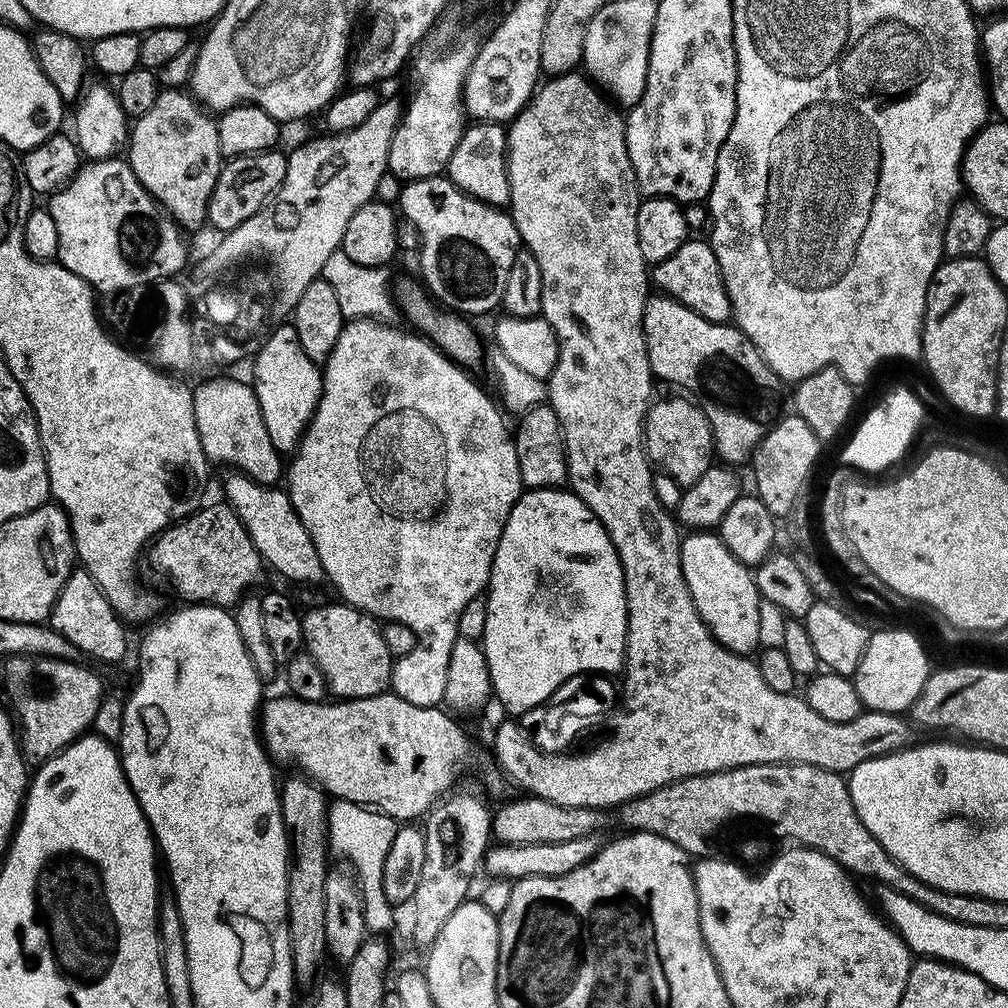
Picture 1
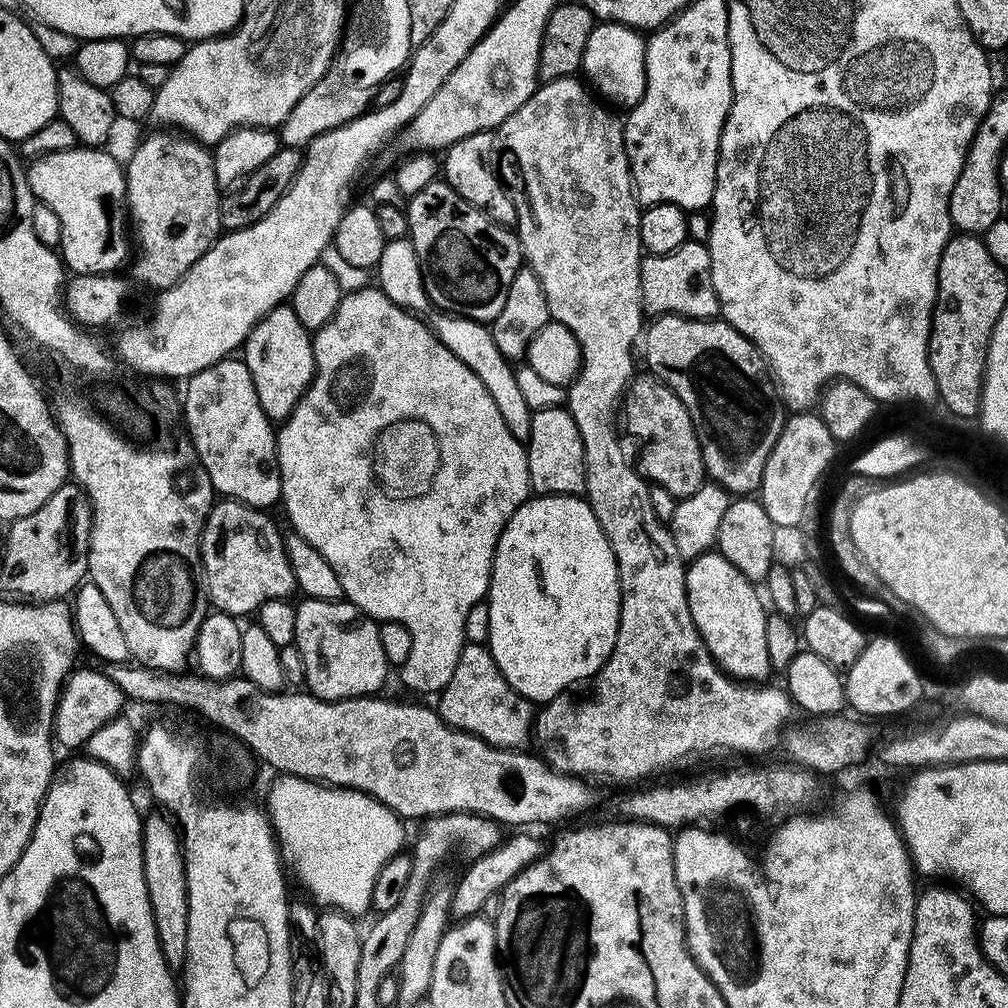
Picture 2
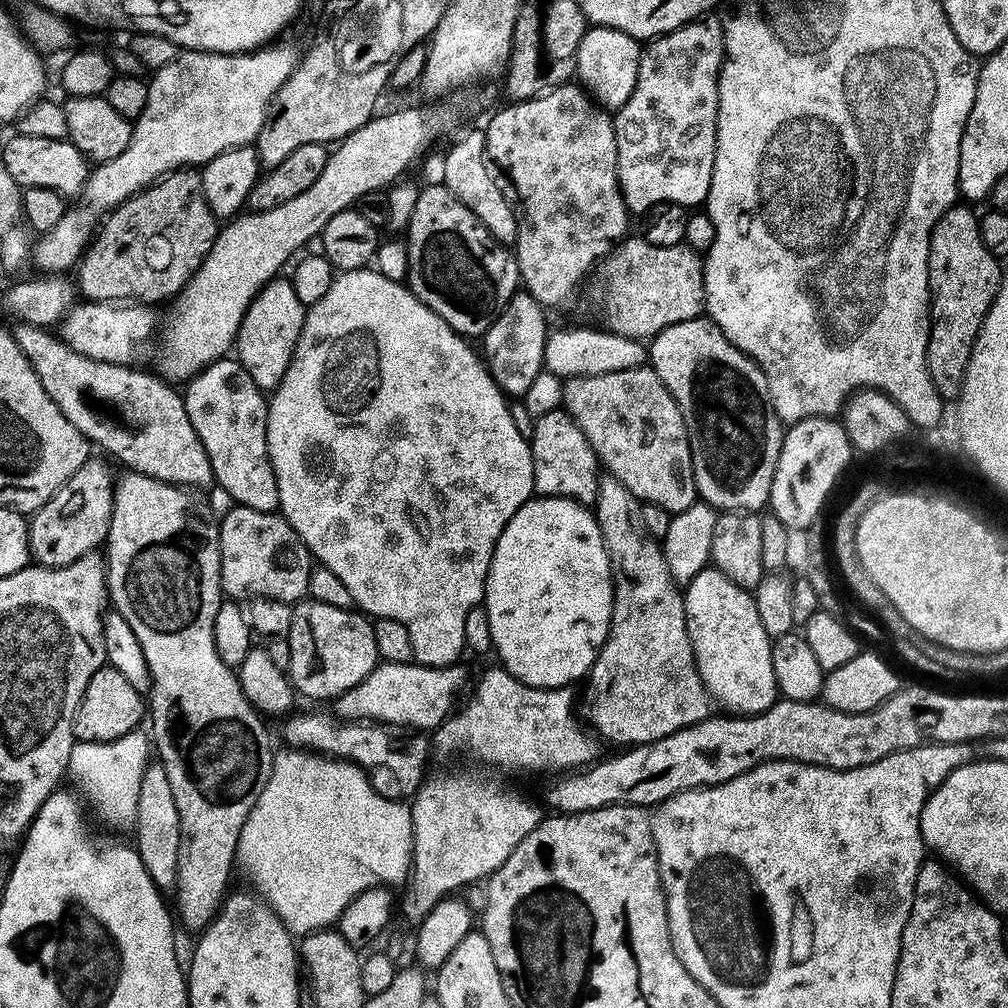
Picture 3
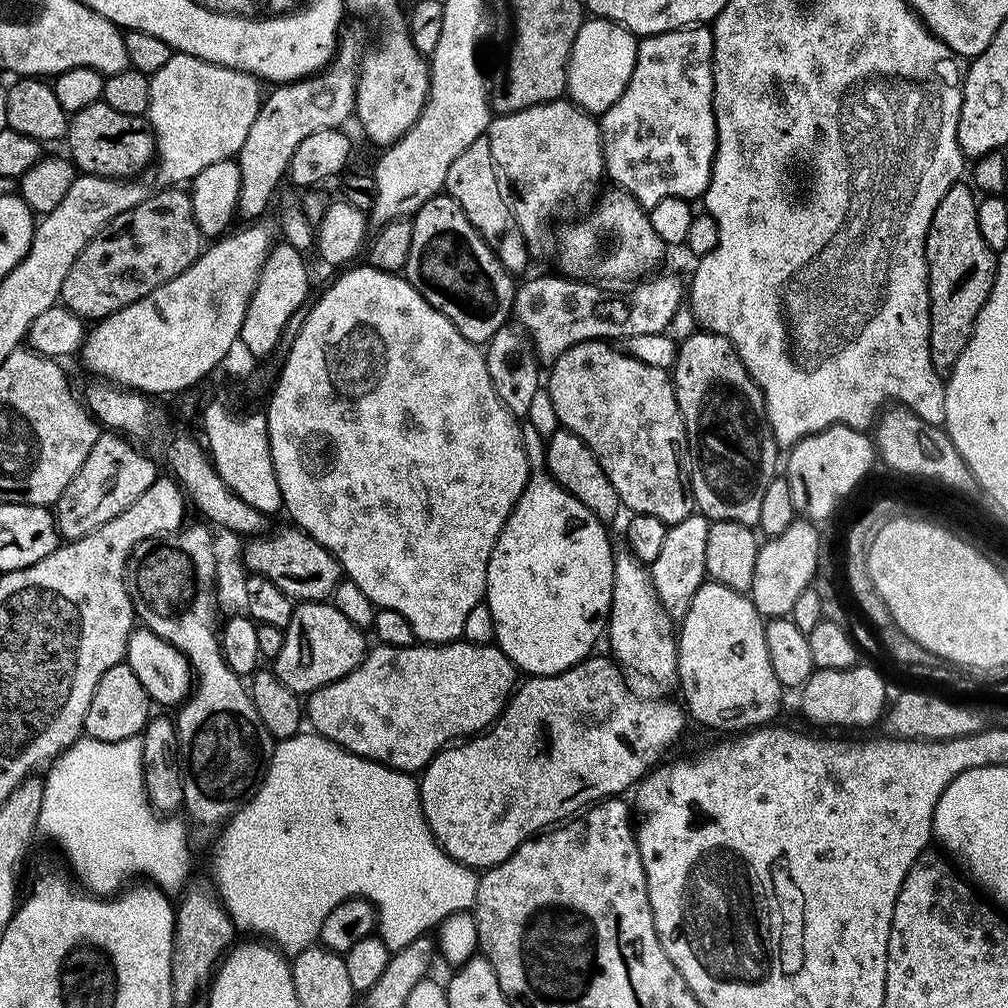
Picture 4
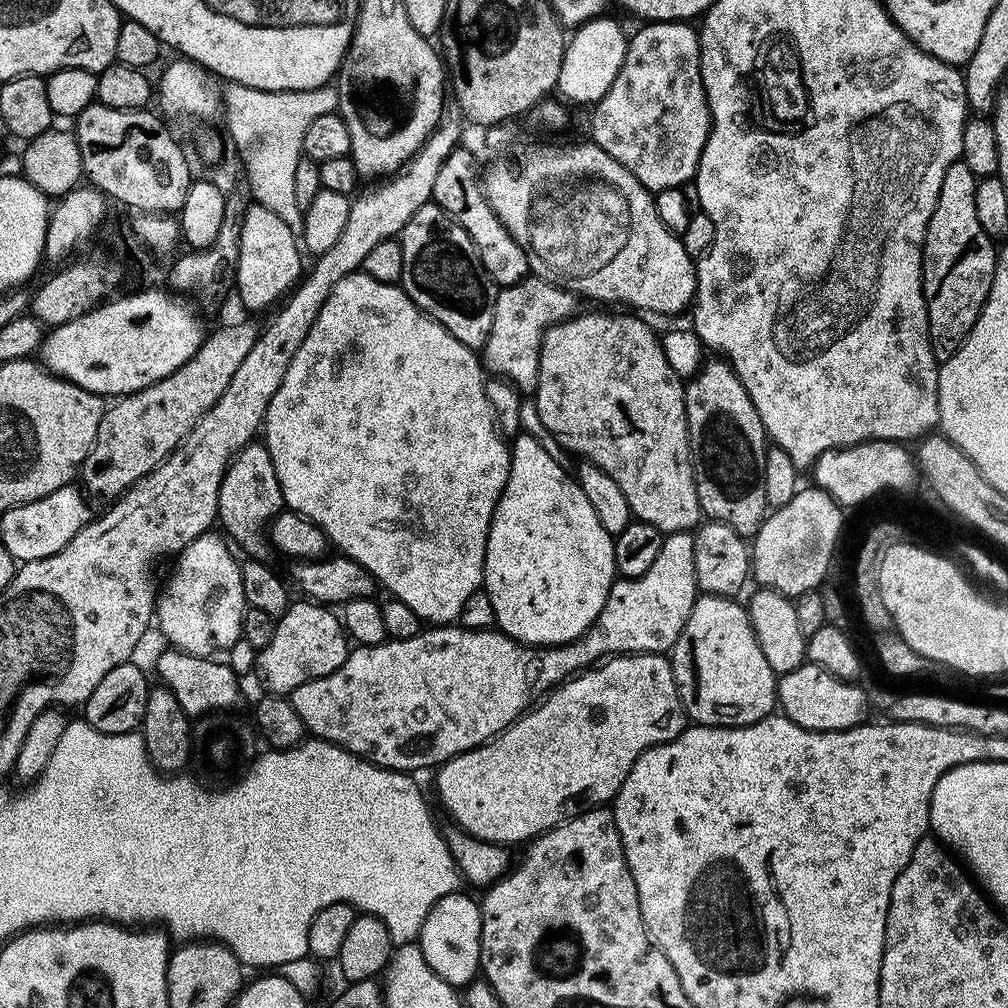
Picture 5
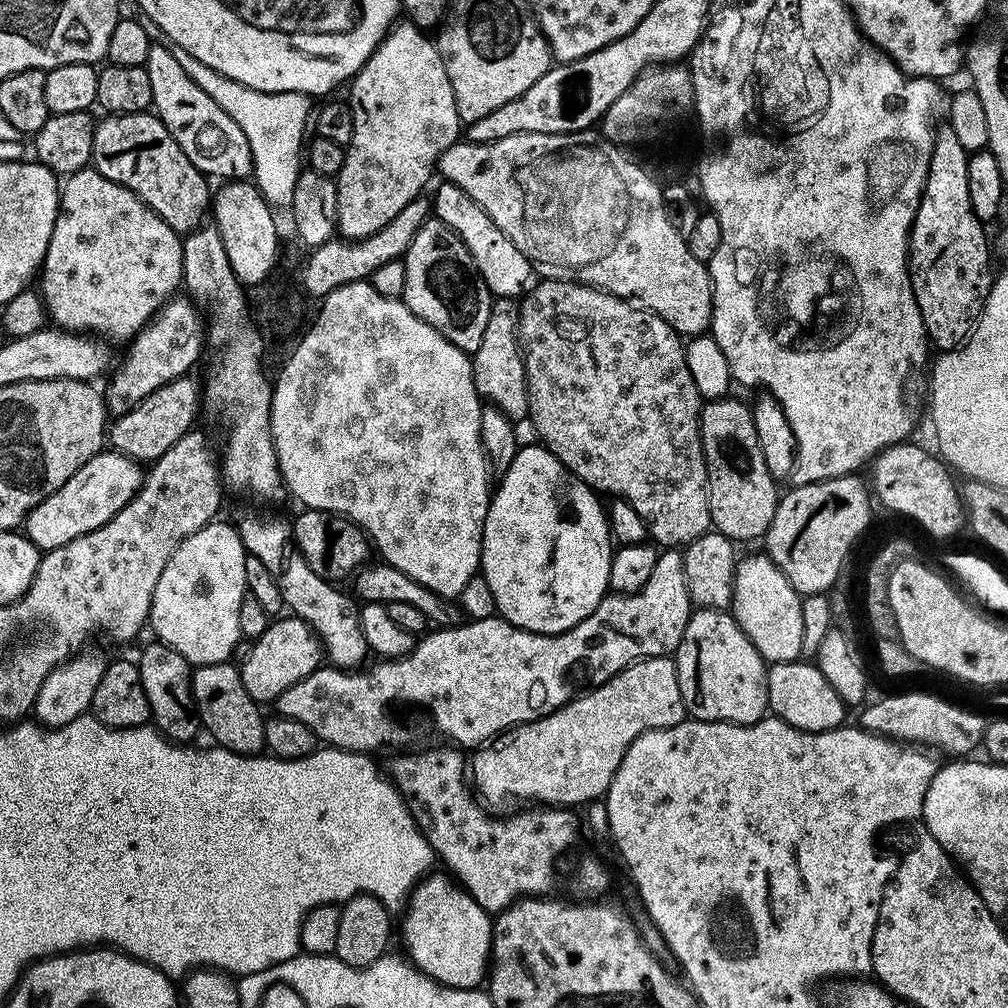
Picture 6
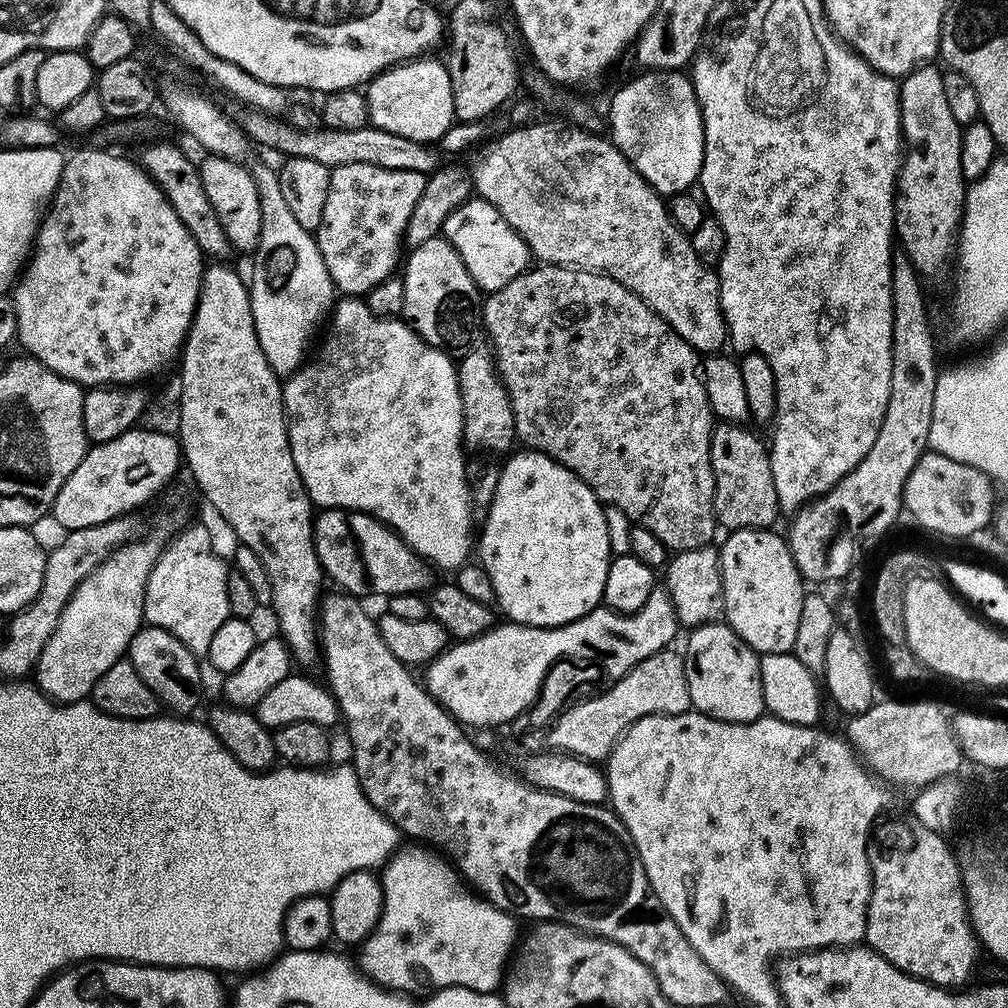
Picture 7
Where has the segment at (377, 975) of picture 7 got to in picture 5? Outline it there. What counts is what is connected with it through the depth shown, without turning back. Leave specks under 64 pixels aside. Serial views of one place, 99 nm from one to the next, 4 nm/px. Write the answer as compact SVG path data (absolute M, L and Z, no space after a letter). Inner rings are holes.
M460 890L452 892L435 904L430 914L426 914L426 922L422 922L422 930L418 937L420 949L430 970L434 970L434 974L438 974L453 986L467 986L473 983L480 972L480 905L475 899L472 901L462 893Z

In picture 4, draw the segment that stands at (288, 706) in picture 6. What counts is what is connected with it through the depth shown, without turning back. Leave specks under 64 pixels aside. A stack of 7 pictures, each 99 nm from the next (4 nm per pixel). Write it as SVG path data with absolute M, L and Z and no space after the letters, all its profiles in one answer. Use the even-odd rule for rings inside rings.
M693 514L671 525L666 534L666 542L662 542L662 551L650 565L652 585L656 587L666 614L673 621L683 621L690 610L690 602L694 602L694 594L698 594L700 587L706 583L706 534L709 523L707 516ZM461 638L453 640L450 644L437 644L435 646L423 642L417 642L410 648L391 648L385 644L376 646L376 649L369 651L363 662L353 672L322 686L318 690L307 693L306 696L306 720L311 731L317 736L325 736L340 748L352 752L356 756L362 756L365 760L375 760L377 764L385 764L388 768L396 768L400 772L409 774L419 773L429 762L433 760L438 752L449 747L453 742L461 738L471 738L496 721L496 717L504 711L504 705L508 703L510 693L517 687L518 669L510 662L510 658L495 643L469 644Z

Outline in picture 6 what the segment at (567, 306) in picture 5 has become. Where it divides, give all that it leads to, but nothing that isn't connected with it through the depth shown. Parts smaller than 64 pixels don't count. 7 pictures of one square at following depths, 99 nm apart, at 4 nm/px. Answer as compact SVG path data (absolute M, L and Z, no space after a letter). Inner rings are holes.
M494 310L490 322L486 322L486 334L482 334L482 346L471 353L472 377L476 393L487 403L502 410L512 421L528 415L528 375L524 369L524 357L516 335L514 316Z

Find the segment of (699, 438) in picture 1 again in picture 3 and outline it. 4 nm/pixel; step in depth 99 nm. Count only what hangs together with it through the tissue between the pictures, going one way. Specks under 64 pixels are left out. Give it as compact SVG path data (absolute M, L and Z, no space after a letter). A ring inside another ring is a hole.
M651 366L607 372L597 376L570 376L563 381L563 411L586 434L603 471L618 478L630 494L646 504L657 504L675 514L697 503L696 483L692 477L692 451L682 410L674 402L670 390Z

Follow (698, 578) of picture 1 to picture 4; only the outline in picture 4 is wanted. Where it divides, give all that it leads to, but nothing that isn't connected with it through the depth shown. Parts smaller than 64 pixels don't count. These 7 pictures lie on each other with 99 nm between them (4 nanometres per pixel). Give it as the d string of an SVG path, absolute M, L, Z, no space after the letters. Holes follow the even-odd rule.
M706 582L700 587L698 594L694 594L694 602L690 602L690 610L685 614L682 623L679 625L676 646L676 669L680 675L678 688L679 691L684 691L682 704L691 719L693 716L698 723L705 724L708 728L736 728L732 730L751 730L757 726L764 726L775 721L772 719L780 712L782 689L778 678L774 674L774 666L770 666L770 654L766 650L766 634L764 633L765 623L765 617L761 616L760 611L752 605L751 599L745 593L735 592L715 582Z

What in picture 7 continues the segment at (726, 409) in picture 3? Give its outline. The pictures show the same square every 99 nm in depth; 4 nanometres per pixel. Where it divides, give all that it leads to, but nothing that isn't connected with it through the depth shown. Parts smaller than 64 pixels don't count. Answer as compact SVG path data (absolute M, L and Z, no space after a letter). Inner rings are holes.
M720 422L712 429L710 442L710 462L714 474L714 494L712 495L712 512L716 515L717 525L724 530L738 528L771 529L776 519L782 516L778 502L778 490L774 490L774 474L770 470L769 449L751 432L736 422Z

